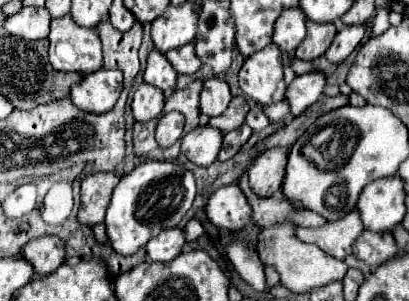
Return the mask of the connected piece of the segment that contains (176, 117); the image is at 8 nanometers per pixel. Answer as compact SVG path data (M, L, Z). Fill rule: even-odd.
M170 112L158 120L156 142L160 148L170 148L178 138L182 138L184 116L180 112Z

